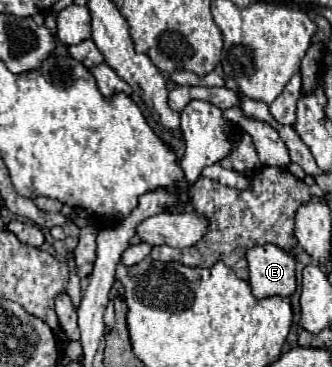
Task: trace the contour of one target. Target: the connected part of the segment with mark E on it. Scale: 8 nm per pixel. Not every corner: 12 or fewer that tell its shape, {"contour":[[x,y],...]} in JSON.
{"contour":[[277,245],[247,251],[257,299],[295,293],[295,257]]}

